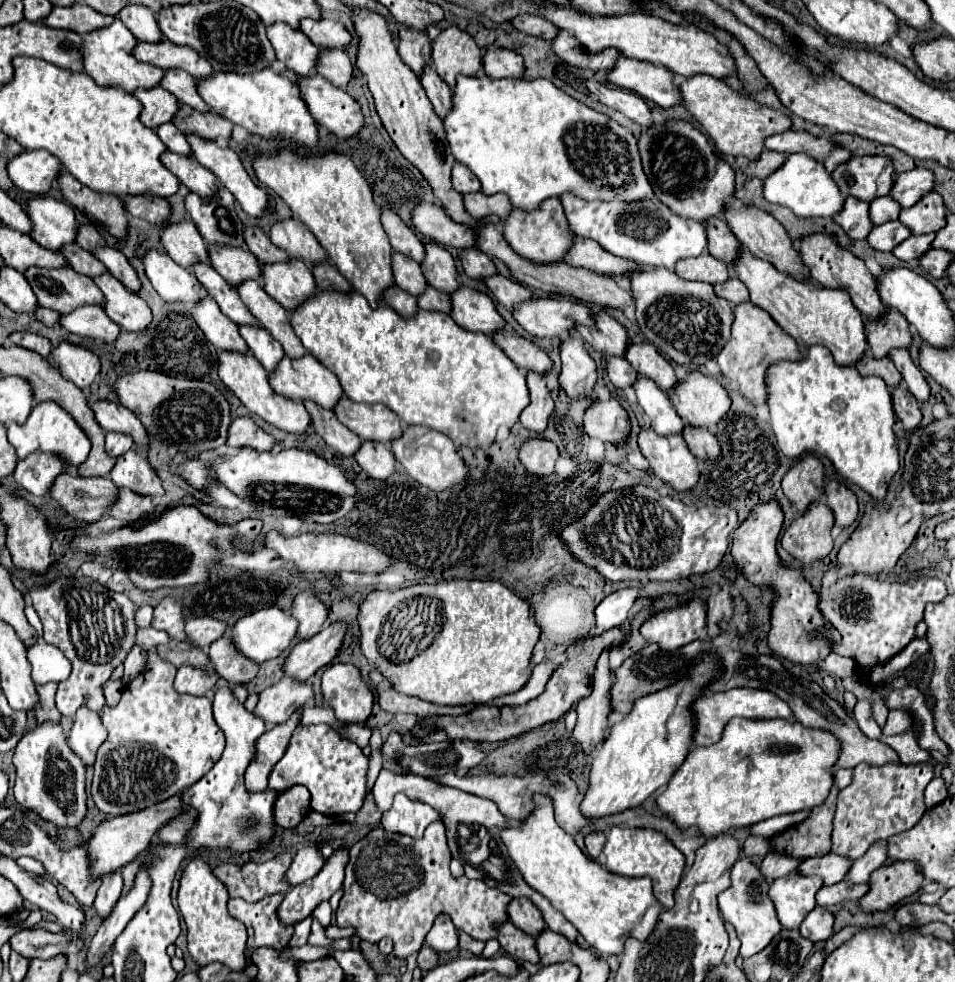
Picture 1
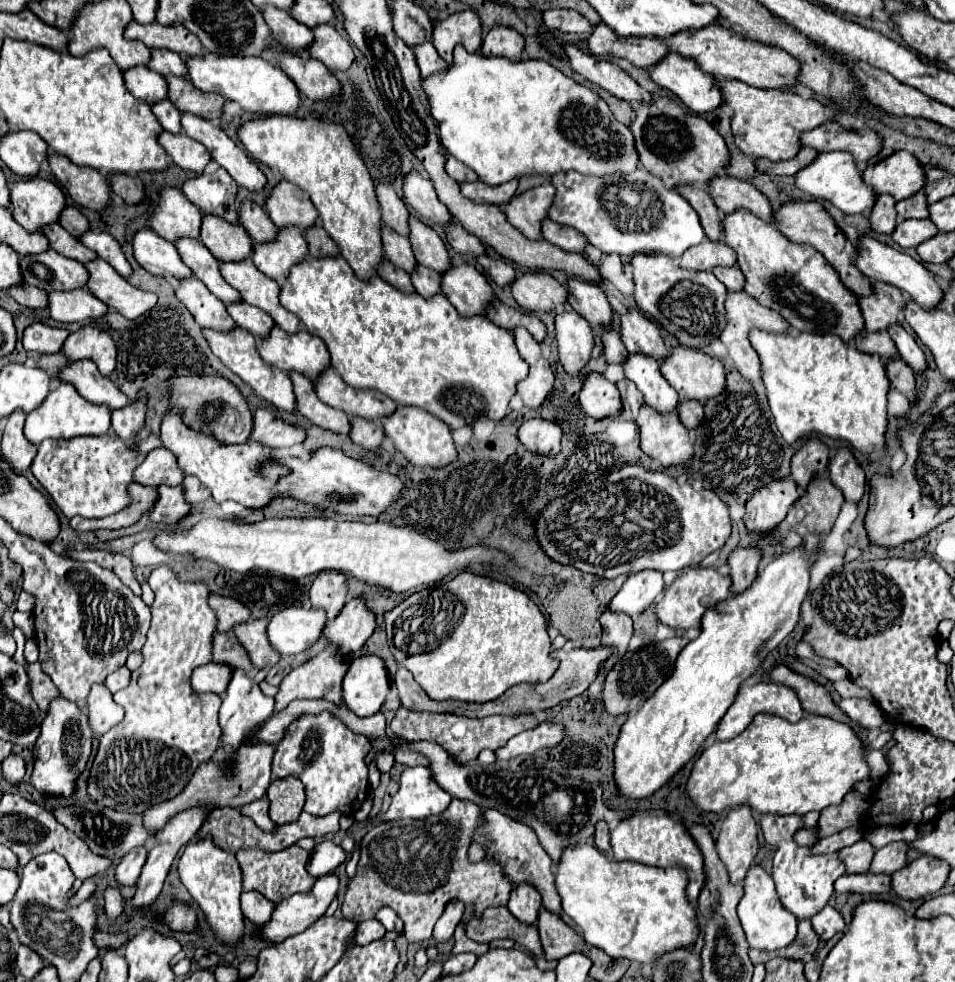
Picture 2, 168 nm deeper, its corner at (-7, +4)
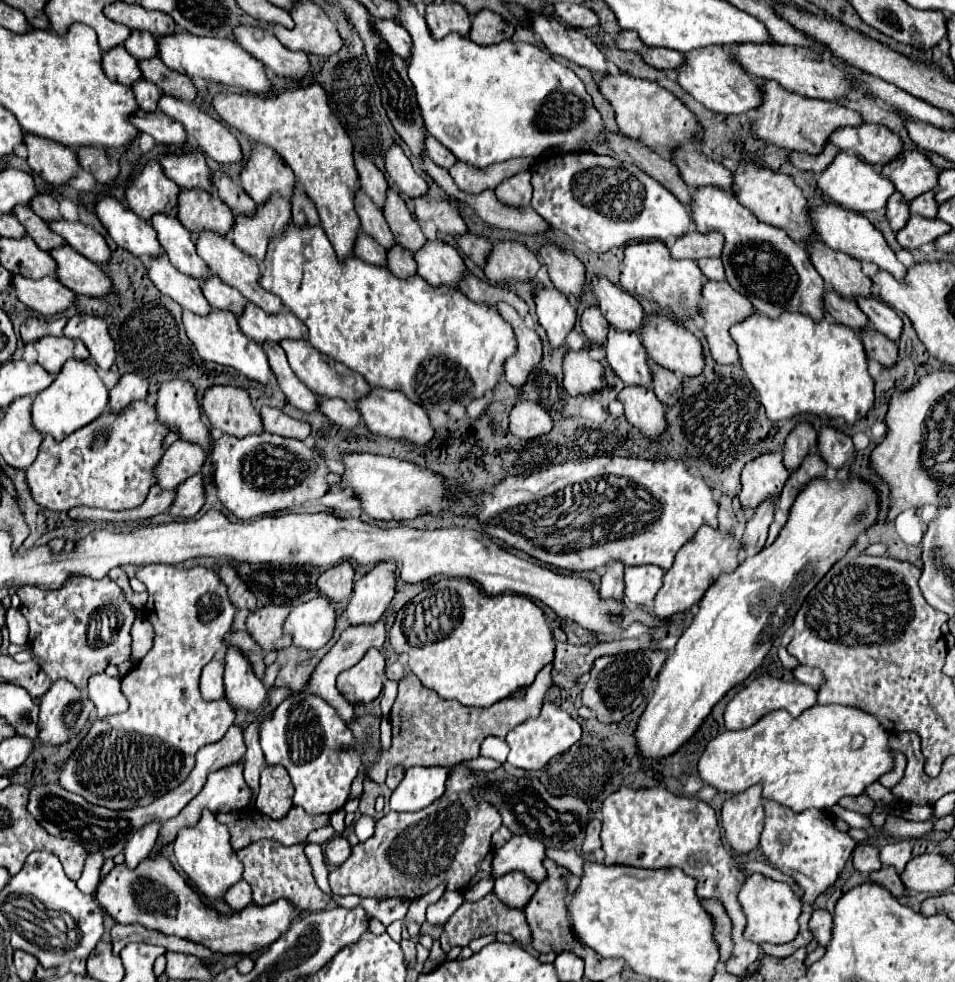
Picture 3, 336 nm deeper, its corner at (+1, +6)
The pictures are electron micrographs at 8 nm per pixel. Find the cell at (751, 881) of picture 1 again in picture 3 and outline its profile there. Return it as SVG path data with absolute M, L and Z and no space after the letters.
M751 874L741 890L739 890L739 902L745 910L747 916L747 928L745 928L745 938L749 938L751 942L763 944L785 944L789 940L793 940L799 932L799 924L797 918L801 914L801 900L793 894L793 890L789 888L789 884L783 882L775 882L763 874Z

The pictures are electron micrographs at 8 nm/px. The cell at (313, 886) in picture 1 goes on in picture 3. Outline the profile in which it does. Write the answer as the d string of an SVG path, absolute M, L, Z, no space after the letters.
M161 854L145 858L137 868L125 868L117 864L105 878L101 878L97 892L97 904L119 924L141 924L149 930L159 930L167 936L179 936L207 946L221 954L251 954L273 944L285 934L291 922L299 916L299 910L285 900L277 900L269 906L249 904L233 914L219 914L215 908L203 904L199 894L187 884L187 880L171 866Z

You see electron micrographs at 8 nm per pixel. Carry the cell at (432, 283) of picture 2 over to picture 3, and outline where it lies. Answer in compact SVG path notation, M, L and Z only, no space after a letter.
M393 244L387 250L387 268L397 276L397 278L409 278L415 274L415 260L413 252L407 252L407 248L401 248L399 244Z

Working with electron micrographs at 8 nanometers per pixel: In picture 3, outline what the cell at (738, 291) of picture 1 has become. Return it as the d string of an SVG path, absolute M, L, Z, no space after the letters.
M701 258L697 260L701 272L705 274L705 278L709 280L725 280L725 272L723 272L723 264L719 258Z

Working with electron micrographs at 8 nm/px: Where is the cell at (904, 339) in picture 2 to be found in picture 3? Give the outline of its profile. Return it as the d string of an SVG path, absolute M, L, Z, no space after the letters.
M857 296L855 302L859 304L859 308L867 314L869 322L881 332L885 334L887 338L891 340L899 340L901 336L901 328L903 328L903 322L901 318L897 316L897 312L893 308L889 308L885 302L873 298L873 296Z

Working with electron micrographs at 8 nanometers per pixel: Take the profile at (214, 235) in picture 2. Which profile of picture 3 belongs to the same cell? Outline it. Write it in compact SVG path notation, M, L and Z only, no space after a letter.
M181 190L177 220L193 234L207 228L227 236L233 226L233 212L217 194L205 190Z

